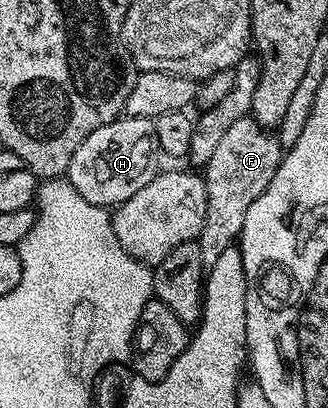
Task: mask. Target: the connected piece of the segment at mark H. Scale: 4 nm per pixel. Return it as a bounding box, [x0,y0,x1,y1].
[65,115,161,206]

